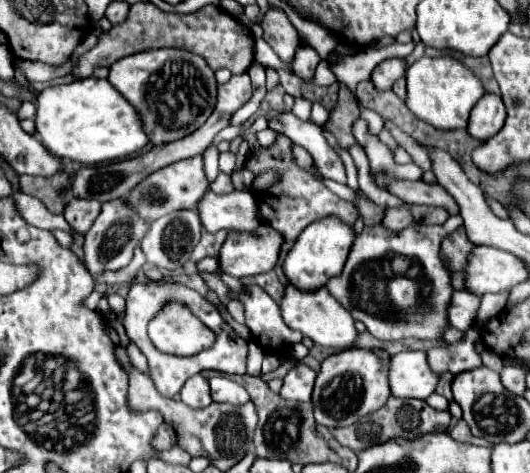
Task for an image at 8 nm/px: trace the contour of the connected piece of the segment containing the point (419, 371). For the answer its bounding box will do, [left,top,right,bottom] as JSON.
[391,351,439,399]

